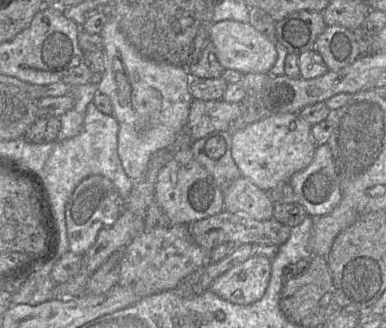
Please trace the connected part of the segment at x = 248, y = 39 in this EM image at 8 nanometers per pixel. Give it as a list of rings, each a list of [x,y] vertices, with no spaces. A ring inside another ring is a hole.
[[[234,20],[214,22],[210,27],[210,41],[216,48],[216,54],[224,69],[249,73],[270,73],[277,59],[274,43],[264,34],[253,28],[249,22]]]

